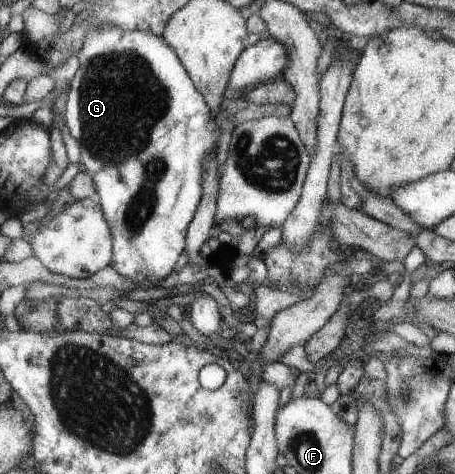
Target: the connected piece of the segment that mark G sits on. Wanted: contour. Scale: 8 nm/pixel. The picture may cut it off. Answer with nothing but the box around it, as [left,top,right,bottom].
[63,25,221,289]

